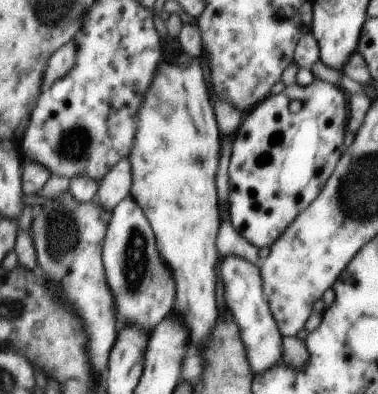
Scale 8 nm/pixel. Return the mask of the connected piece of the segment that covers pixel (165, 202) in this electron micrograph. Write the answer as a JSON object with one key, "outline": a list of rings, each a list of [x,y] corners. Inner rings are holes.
{"outline":[[[180,52],[175,62],[162,62],[159,74],[155,74],[155,86],[151,86],[151,94],[147,94],[147,102],[143,102],[143,110],[139,110],[139,142],[135,142],[135,150],[131,150],[131,188],[128,194],[147,210],[147,218],[151,218],[151,230],[155,230],[155,242],[159,242],[159,254],[167,258],[167,266],[175,274],[175,286],[179,286],[179,294],[174,294],[175,310],[181,314],[185,322],[187,308],[187,330],[191,353],[196,352],[199,345],[210,340],[217,326],[217,302],[215,302],[215,274],[213,266],[217,260],[215,252],[215,234],[221,228],[218,218],[217,186],[218,161],[221,159],[221,147],[217,138],[218,126],[215,126],[213,108],[209,102],[207,88],[201,78],[199,60],[185,56]]]}

